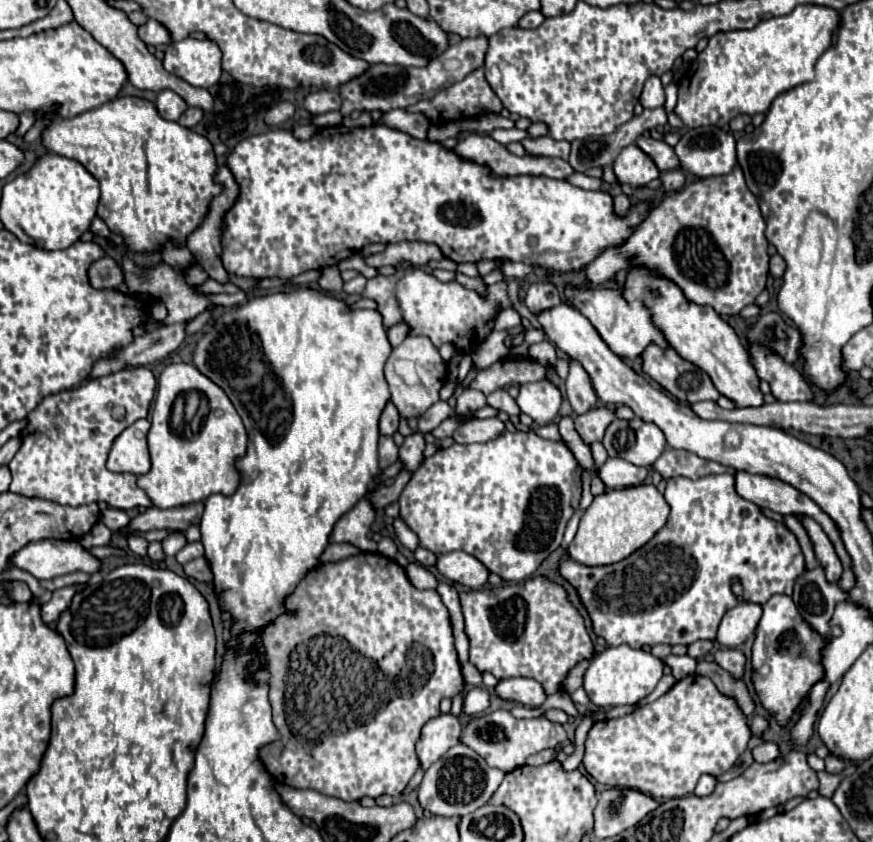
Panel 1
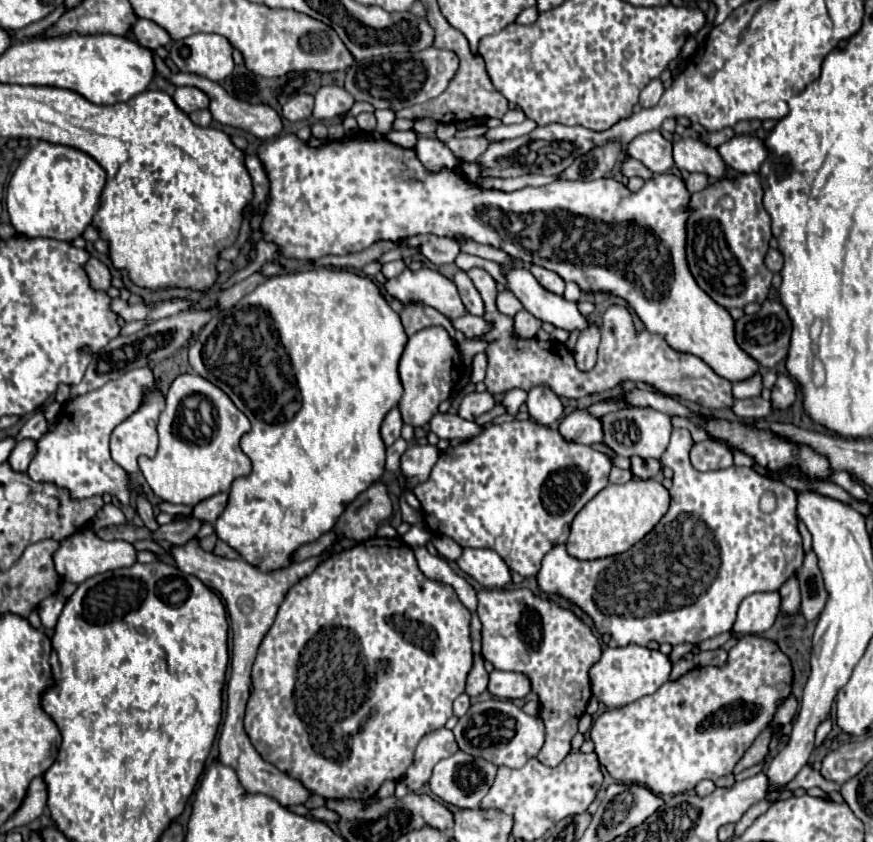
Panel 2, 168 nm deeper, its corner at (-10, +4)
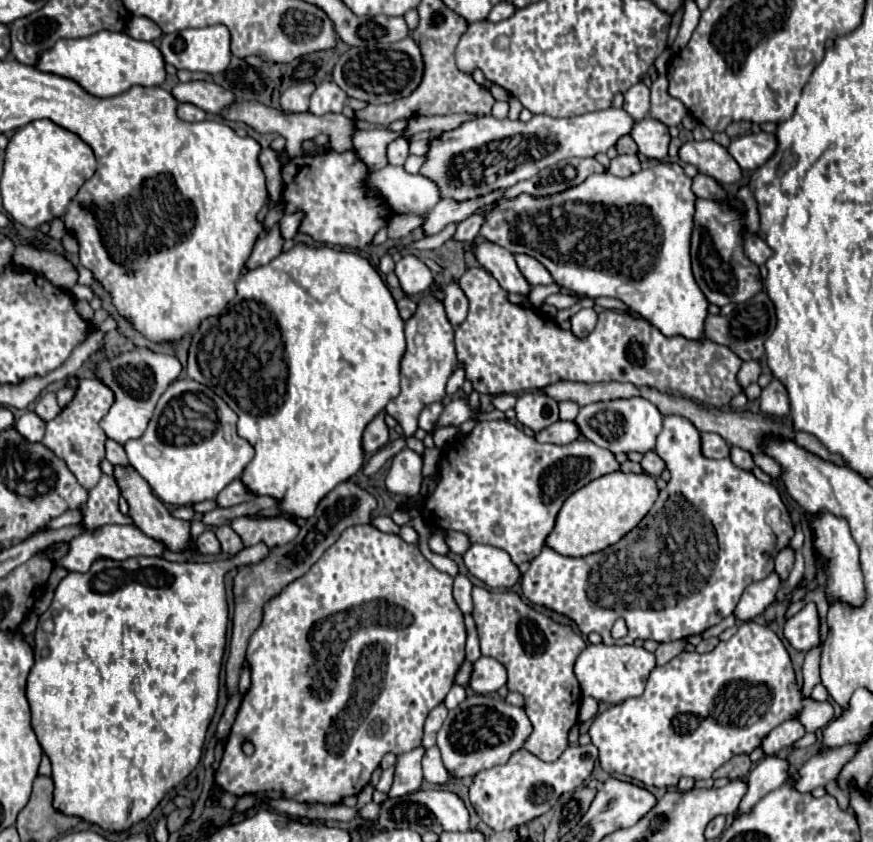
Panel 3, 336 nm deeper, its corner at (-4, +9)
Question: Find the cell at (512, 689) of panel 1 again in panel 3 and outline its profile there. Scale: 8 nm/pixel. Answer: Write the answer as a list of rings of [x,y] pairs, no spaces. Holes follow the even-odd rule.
[[[481,656],[477,662],[473,662],[473,676],[469,686],[477,694],[497,692],[505,684],[507,684],[507,670],[501,662],[487,656]]]

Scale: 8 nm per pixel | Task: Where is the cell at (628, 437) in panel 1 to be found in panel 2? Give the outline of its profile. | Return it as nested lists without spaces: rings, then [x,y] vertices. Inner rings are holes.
[[[623,407],[619,411],[603,415],[601,425],[603,425],[603,443],[609,449],[613,449],[617,455],[625,455],[625,457],[639,455],[639,457],[655,457],[655,459],[659,459],[665,453],[673,429],[671,417],[651,407]]]

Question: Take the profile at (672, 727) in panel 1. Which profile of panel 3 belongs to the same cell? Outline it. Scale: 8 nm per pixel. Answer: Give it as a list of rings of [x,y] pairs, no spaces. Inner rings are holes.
[[[743,622],[737,630],[737,634],[727,640],[727,642],[719,642],[719,646],[709,652],[709,654],[697,654],[697,652],[681,652],[679,656],[675,656],[669,664],[665,666],[657,666],[649,680],[647,680],[647,688],[643,692],[641,698],[627,698],[625,702],[621,704],[615,704],[615,706],[609,706],[605,712],[601,712],[599,716],[593,718],[593,724],[589,728],[589,736],[591,736],[591,742],[599,748],[599,764],[605,772],[609,774],[621,774],[621,776],[629,776],[633,780],[639,780],[643,782],[645,786],[657,786],[657,788],[669,788],[669,786],[677,786],[679,778],[683,776],[689,776],[689,778],[695,778],[695,780],[701,780],[701,778],[711,778],[713,772],[723,766],[731,756],[735,754],[749,754],[753,752],[761,740],[775,728],[779,726],[781,722],[785,720],[791,720],[791,718],[797,718],[807,732],[817,732],[821,728],[825,728],[831,720],[833,720],[833,706],[829,702],[813,702],[811,698],[803,700],[801,698],[801,692],[795,684],[795,672],[793,672],[793,666],[791,666],[791,660],[789,660],[789,654],[783,646],[783,642],[779,640],[779,636],[767,628],[767,626],[759,626],[757,622]]]

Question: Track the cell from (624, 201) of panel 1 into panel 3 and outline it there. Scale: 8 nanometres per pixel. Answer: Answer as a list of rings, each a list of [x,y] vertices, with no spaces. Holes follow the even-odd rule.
[[[617,156],[611,160],[611,168],[609,172],[615,174],[615,176],[631,176],[631,174],[637,174],[641,170],[639,166],[639,158],[637,156]]]

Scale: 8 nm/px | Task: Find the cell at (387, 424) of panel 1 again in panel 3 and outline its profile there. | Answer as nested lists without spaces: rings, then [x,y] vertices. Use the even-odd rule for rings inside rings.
[[[385,412],[377,414],[369,426],[365,428],[365,434],[363,434],[363,448],[367,452],[367,456],[375,454],[377,450],[381,450],[385,444],[389,442],[389,428],[385,424]]]

